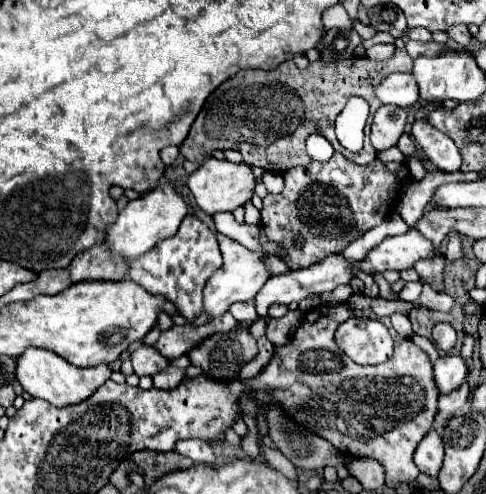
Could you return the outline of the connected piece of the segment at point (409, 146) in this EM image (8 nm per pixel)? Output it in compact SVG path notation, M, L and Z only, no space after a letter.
M404 132L398 140L397 147L403 154L405 160L410 156L418 156L417 145L413 141L411 135Z

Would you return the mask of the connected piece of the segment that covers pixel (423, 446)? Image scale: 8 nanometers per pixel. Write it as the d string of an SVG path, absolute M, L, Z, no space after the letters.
M430 429L424 439L418 443L414 453L414 463L420 469L420 473L426 473L430 477L436 477L444 459L444 445L442 437L436 429Z

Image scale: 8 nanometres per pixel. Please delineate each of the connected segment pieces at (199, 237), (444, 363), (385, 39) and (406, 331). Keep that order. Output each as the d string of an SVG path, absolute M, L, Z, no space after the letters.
M188 215L174 237L156 243L152 251L132 261L130 279L152 295L164 295L186 321L192 321L203 312L204 285L220 267L222 254L214 231L194 215Z
M438 357L434 363L434 383L440 395L446 395L460 387L464 379L468 377L468 367L460 357Z
M377 32L372 38L362 42L365 49L369 49L373 45L380 43L394 43L395 39L388 32Z
M394 313L394 315L390 315L390 319L392 319L392 327L396 329L396 333L400 335L400 337L404 337L404 339L412 339L412 329L410 329L410 321L408 321L408 317L406 315L402 315L402 313Z

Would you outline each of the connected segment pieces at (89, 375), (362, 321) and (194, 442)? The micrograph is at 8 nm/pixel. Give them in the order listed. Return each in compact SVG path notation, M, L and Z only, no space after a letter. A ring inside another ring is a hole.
M26 349L24 355L18 359L18 369L16 377L24 391L28 391L32 397L44 399L52 403L54 407L64 407L64 405L76 405L92 395L100 385L104 385L112 375L112 369L108 365L96 365L88 369L78 369L72 367L66 359L60 359L60 355L52 355L50 351L42 349Z
M368 317L344 321L334 335L336 345L358 365L384 363L392 355L392 337L388 329Z
M188 439L188 441L180 441L176 445L176 451L184 457L190 457L194 463L204 463L204 465L210 465L214 467L216 465L216 459L214 459L214 453L212 453L212 447L204 441L198 441L198 439Z

